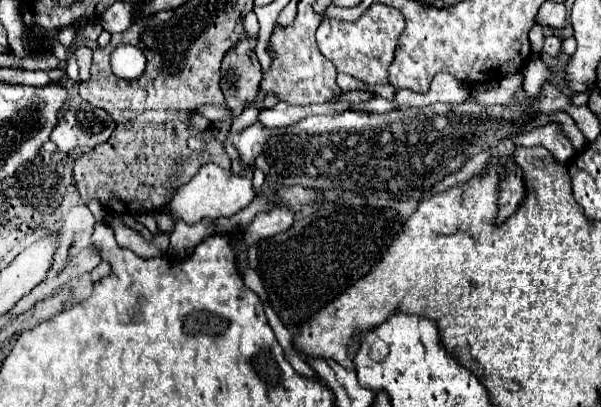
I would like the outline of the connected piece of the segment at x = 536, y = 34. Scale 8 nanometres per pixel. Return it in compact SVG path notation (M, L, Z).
M534 24L532 30L530 30L530 44L532 44L532 52L538 54L542 50L542 44L544 44L544 36L542 36L542 26L540 24Z

